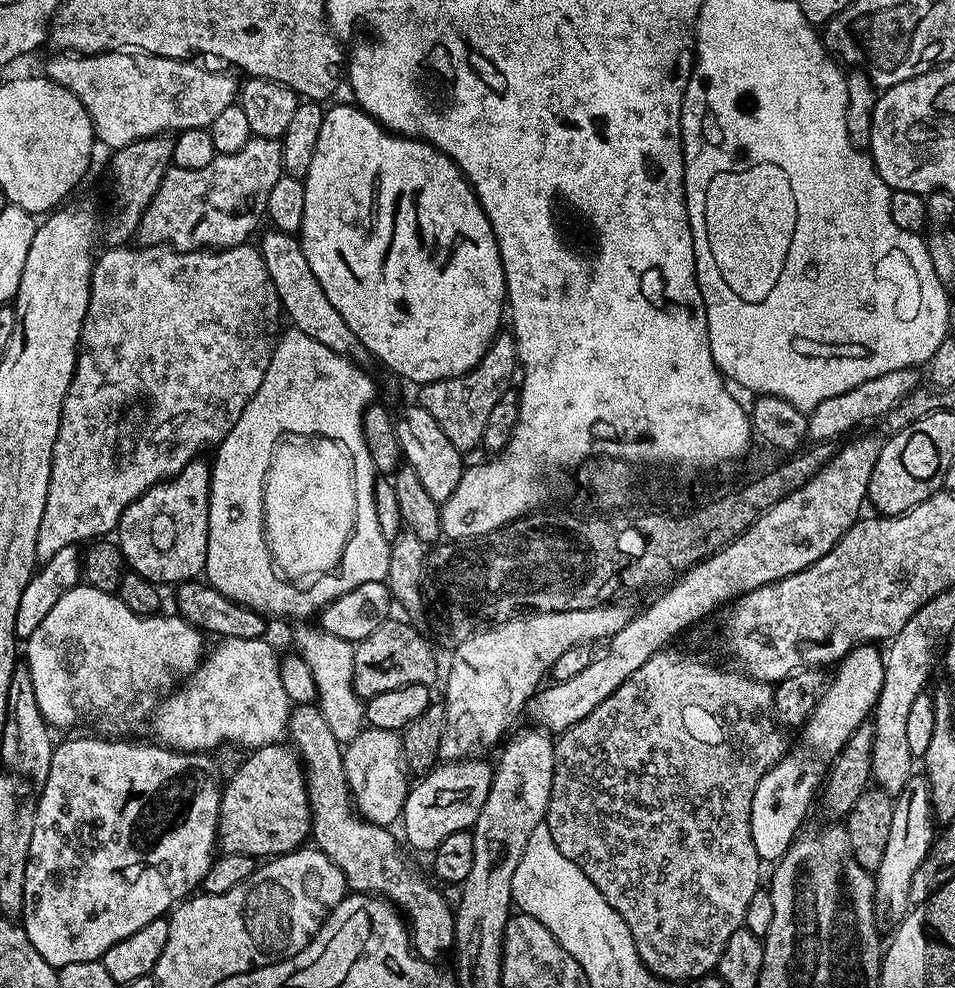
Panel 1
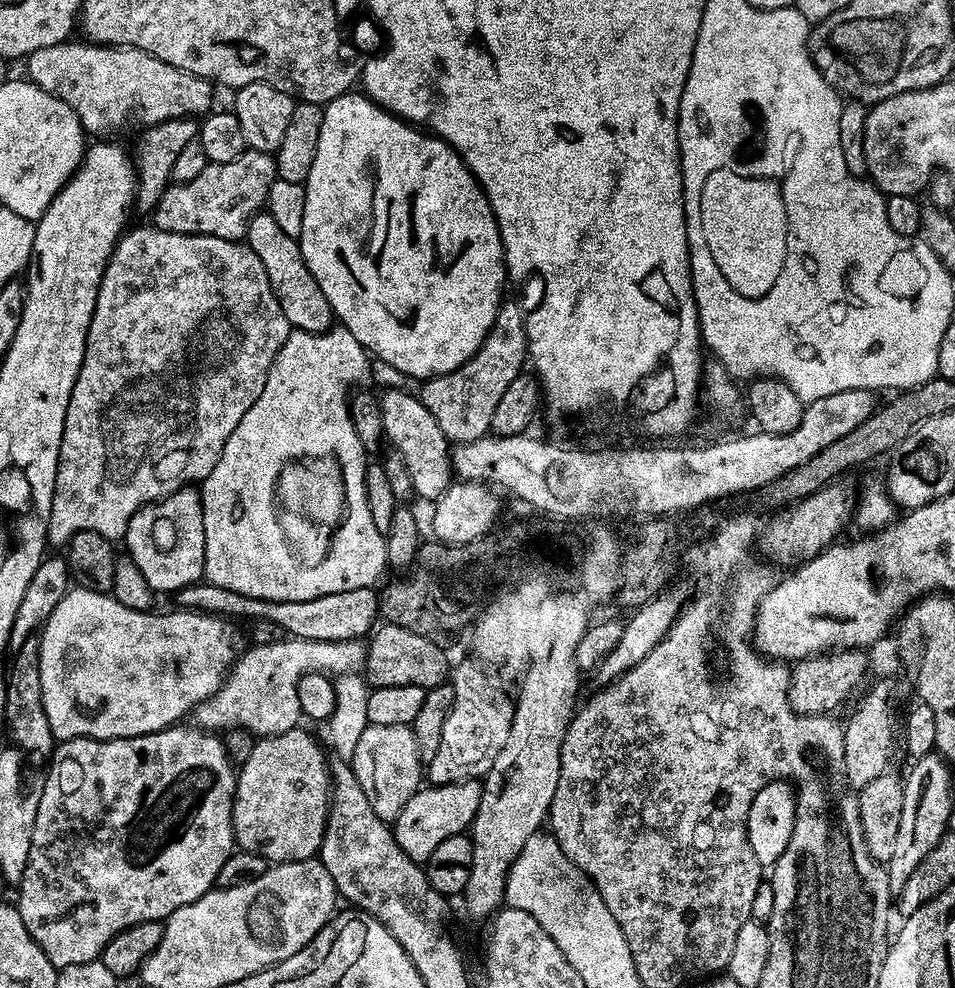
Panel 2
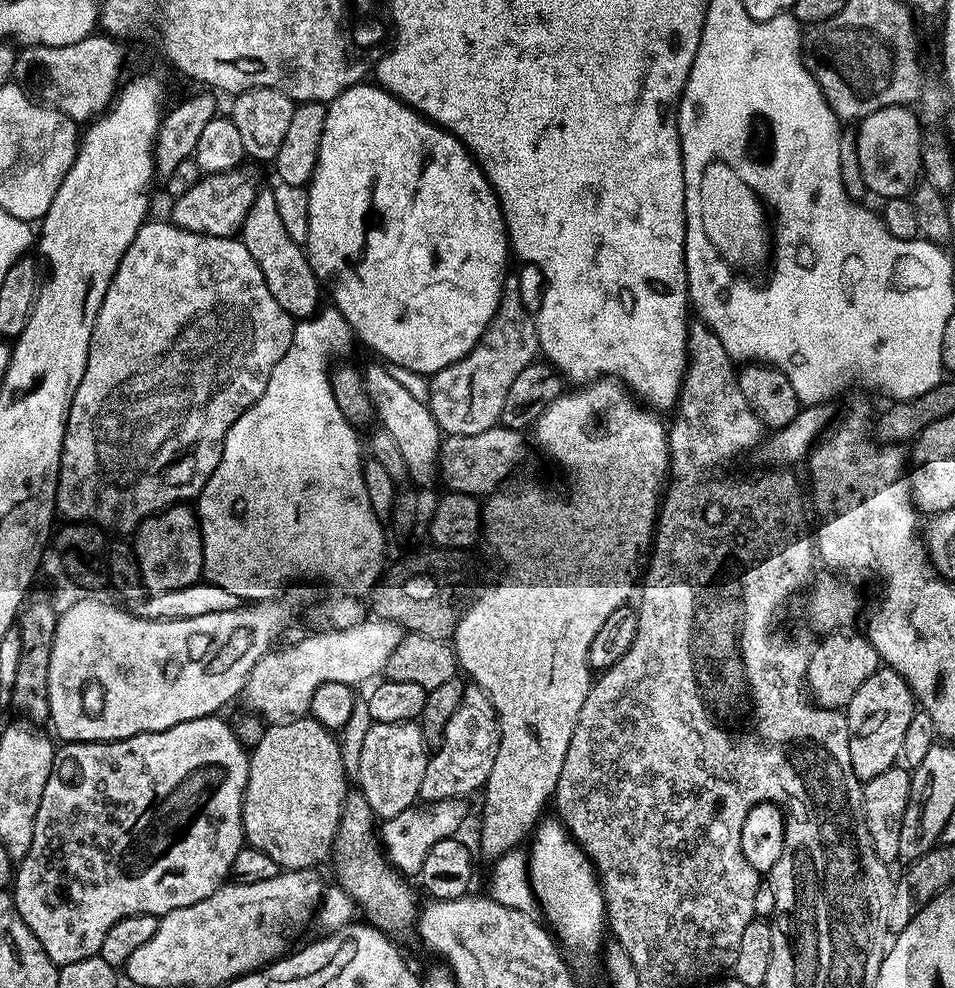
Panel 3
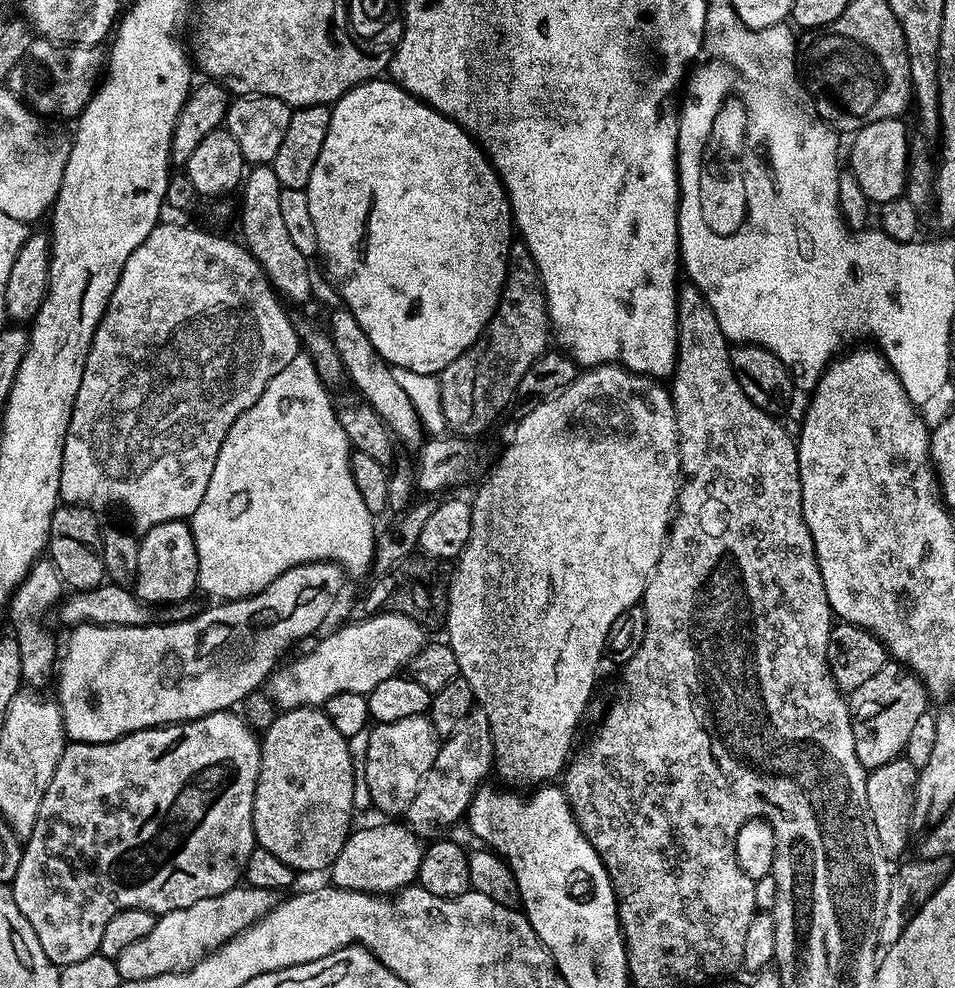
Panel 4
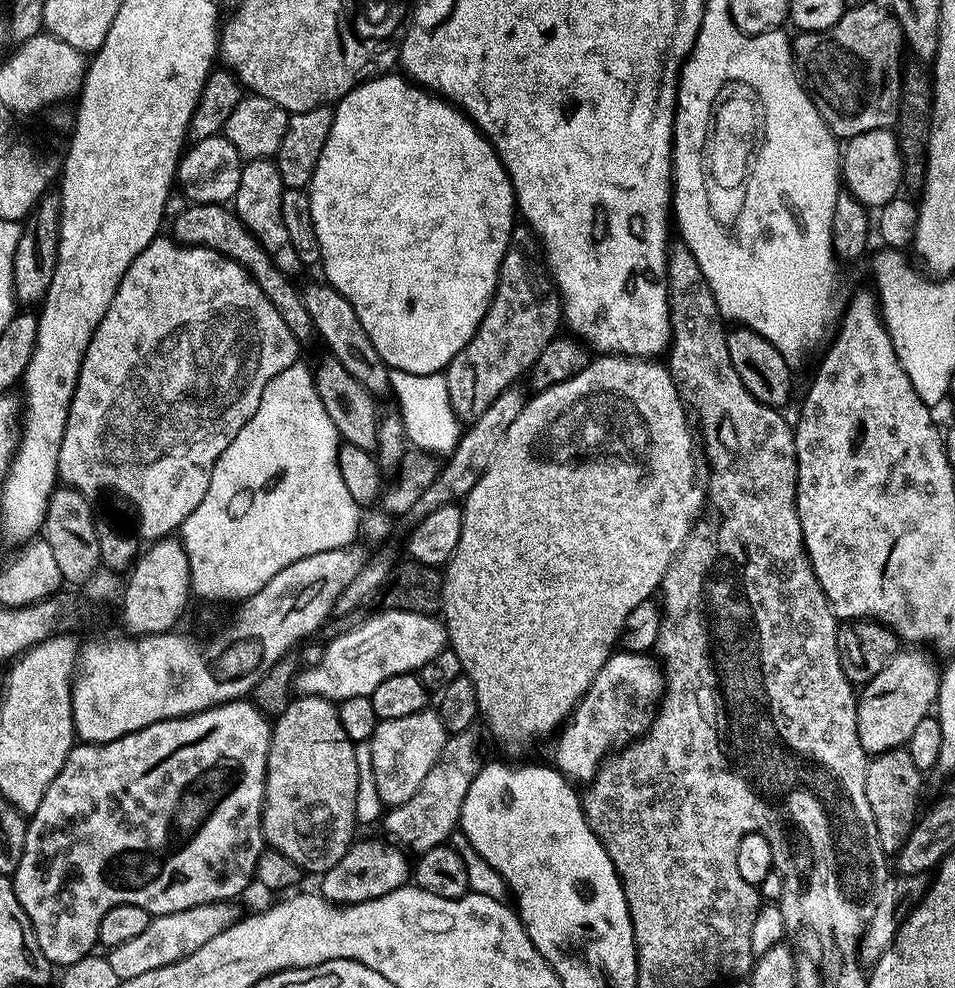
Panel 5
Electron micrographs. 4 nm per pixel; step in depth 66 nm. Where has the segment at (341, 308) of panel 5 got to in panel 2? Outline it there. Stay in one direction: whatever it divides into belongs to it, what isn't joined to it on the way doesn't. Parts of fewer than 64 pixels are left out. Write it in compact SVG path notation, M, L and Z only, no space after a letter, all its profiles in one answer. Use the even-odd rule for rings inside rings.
M386 388L379 393L379 398L384 435L394 451L402 454L406 470L410 470L413 493L428 502L435 502L454 483L450 441L446 434L442 434L438 422L434 422L430 410L422 406L419 395L402 388Z

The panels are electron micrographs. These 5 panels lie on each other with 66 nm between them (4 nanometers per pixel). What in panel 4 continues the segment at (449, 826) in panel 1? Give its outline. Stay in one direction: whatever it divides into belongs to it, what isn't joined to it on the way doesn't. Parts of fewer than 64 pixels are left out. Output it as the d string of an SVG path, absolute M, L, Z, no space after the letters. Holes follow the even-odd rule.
M384 822L373 828L357 827L333 862L331 883L337 888L373 894L395 894L417 883L425 845L407 823Z

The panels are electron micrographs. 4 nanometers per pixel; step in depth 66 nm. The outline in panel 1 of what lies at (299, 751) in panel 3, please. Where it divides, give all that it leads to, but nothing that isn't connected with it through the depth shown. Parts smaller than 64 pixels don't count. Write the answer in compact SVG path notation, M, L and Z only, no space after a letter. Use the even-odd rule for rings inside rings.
M284 742L268 744L245 756L248 757L237 766L228 784L226 780L220 794L219 847L224 852L257 858L295 852L309 839L312 830L308 780L299 756Z

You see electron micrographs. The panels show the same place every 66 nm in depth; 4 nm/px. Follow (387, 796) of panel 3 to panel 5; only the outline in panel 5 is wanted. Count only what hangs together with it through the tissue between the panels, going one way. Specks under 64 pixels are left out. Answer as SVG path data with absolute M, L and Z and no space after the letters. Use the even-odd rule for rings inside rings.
M436 710L406 714L404 718L390 718L377 723L370 749L374 781L384 806L395 806L414 798L418 786L422 786L422 778L426 778L430 766L438 762L438 754L442 754L449 735Z

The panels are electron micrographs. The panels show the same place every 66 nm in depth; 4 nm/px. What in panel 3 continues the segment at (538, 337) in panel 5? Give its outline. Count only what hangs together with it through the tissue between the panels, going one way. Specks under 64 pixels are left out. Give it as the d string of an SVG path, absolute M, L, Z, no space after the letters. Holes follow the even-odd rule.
M509 279L500 296L498 310L494 310L494 318L490 318L480 343L458 362L431 373L426 403L445 437L479 434L499 425L502 406L514 378L518 378L518 374L537 359L540 343L536 322L520 297L519 288L518 281Z

